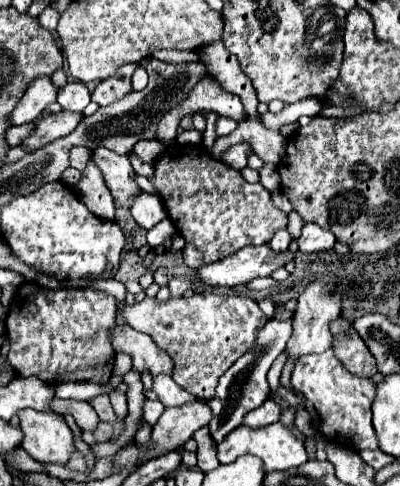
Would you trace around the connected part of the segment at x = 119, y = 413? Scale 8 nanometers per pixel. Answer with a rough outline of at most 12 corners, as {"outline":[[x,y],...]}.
{"outline":[[112,390],[110,396],[112,408],[118,420],[124,420],[126,394]]}

